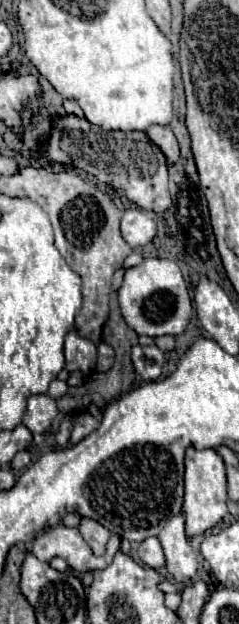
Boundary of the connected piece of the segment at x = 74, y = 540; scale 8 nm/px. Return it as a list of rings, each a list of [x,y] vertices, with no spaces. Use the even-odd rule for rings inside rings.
[[[57,525],[45,533],[41,533],[35,543],[33,543],[33,555],[41,561],[49,561],[53,557],[61,557],[67,561],[67,565],[73,571],[85,573],[85,571],[95,571],[95,569],[105,569],[111,561],[113,555],[117,553],[121,545],[121,539],[117,533],[111,535],[107,543],[105,555],[93,555],[93,549],[85,543],[81,533],[71,527]]]

